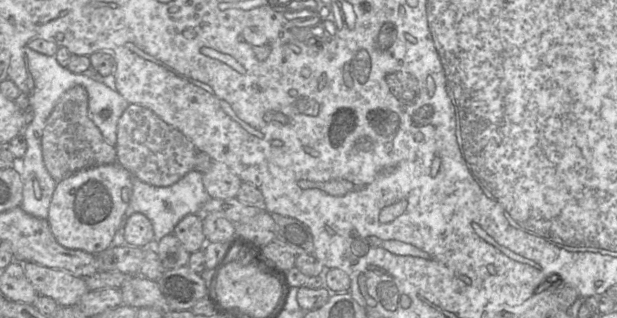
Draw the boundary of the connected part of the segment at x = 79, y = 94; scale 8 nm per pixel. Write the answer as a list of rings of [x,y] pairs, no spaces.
[[[84,87],[67,90],[49,115],[42,136],[42,155],[46,169],[58,183],[86,168],[115,163],[116,149],[102,136],[88,112],[88,94]]]

